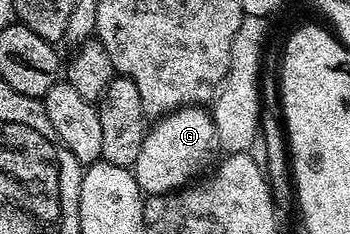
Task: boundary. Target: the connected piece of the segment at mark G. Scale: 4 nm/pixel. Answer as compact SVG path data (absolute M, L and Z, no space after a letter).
M183 107L158 119L142 142L133 167L140 190L146 195L170 193L204 173L218 145L215 122L202 107Z

